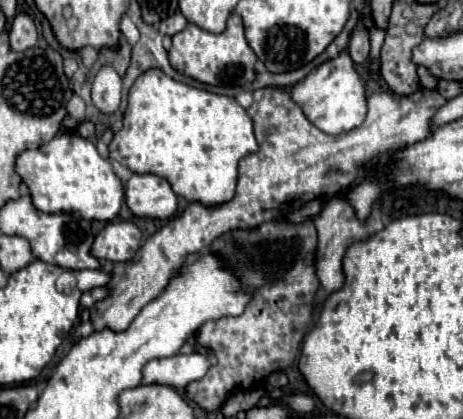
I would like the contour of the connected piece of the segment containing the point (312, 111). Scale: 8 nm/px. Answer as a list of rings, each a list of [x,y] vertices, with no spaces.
[[[341,52],[337,58],[323,62],[317,70],[307,74],[291,90],[291,98],[301,106],[303,114],[319,130],[327,134],[343,134],[351,128],[357,128],[365,120],[367,112],[367,82],[355,70],[353,60],[347,52]]]

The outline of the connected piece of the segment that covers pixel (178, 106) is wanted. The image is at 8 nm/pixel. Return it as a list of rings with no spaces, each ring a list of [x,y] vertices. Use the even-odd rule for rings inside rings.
[[[151,68],[143,72],[129,90],[129,102],[123,114],[123,126],[113,134],[109,142],[109,158],[127,166],[137,174],[157,174],[173,186],[173,192],[205,206],[229,202],[235,194],[239,160],[251,152],[257,152],[257,140],[253,136],[253,122],[247,110],[241,108],[235,98],[199,90],[169,78],[163,70]]]

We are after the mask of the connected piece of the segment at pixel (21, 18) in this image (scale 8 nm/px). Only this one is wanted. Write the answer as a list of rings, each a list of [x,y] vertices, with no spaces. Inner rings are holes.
[[[17,14],[11,24],[11,48],[15,52],[23,52],[27,48],[33,48],[37,44],[37,26],[27,14]]]

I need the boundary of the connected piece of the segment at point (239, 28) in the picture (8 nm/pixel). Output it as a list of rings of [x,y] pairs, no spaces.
[[[231,14],[227,20],[227,28],[221,34],[211,34],[201,30],[195,24],[187,24],[187,28],[173,36],[173,46],[169,50],[171,66],[185,76],[191,76],[205,84],[215,86],[243,86],[249,88],[255,78],[255,62],[257,56],[249,48],[245,36],[243,36],[243,22],[239,14]]]

